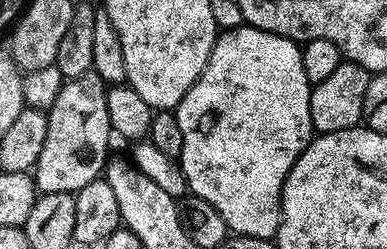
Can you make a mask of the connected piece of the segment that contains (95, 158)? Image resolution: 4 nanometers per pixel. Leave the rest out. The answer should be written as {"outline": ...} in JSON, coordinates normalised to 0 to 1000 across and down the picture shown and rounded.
{"outline":[[[227,285],[165,321],[132,438],[119,442],[121,554],[106,590],[96,675],[85,695],[103,779],[204,771],[220,735],[258,723],[282,639],[276,578],[292,554],[276,382],[276,329]]]}

